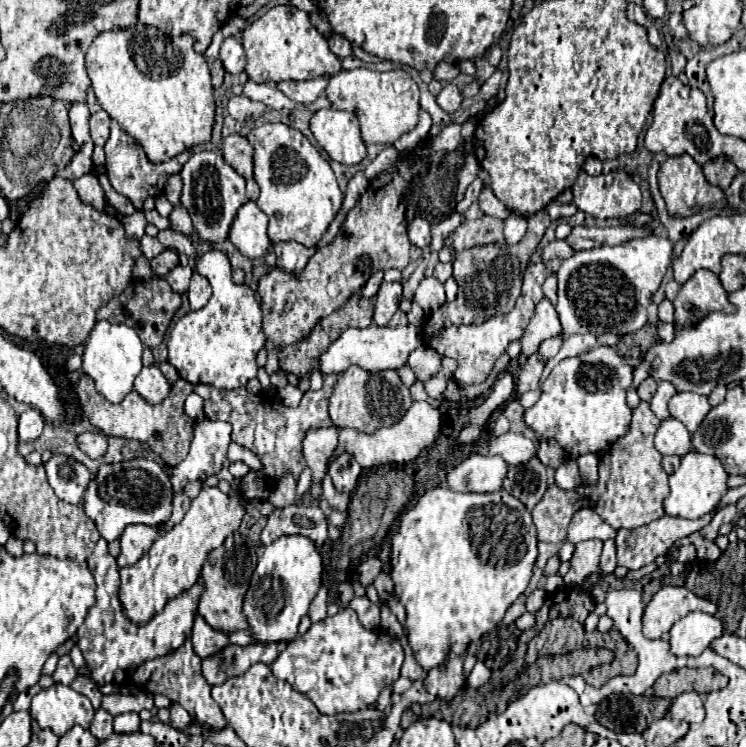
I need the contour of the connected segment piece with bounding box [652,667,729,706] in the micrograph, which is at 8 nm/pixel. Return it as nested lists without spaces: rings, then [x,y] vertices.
[[[712,667],[708,668],[680,668],[680,670],[674,670],[674,672],[668,672],[668,674],[664,674],[664,676],[660,676],[658,680],[656,680],[656,684],[652,686],[652,690],[654,690],[654,696],[660,696],[660,698],[671,698],[674,700],[680,692],[698,692],[700,694],[700,698],[702,698],[702,706],[703,703],[703,694],[708,694],[709,692],[714,692],[714,690],[720,690],[727,686],[728,678],[722,674],[718,674],[716,670]]]

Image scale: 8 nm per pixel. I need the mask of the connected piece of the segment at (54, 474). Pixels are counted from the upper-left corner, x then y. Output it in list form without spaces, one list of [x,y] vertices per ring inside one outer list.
[[[54,452],[52,458],[44,462],[44,468],[56,496],[68,504],[80,504],[82,492],[88,486],[88,480],[92,480],[86,466],[70,456]]]

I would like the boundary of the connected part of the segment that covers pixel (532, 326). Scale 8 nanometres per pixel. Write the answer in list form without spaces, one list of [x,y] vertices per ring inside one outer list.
[[[542,298],[536,304],[534,316],[532,316],[522,340],[520,340],[522,356],[528,360],[546,338],[552,338],[558,334],[560,334],[560,322],[558,322],[556,310],[548,298]]]

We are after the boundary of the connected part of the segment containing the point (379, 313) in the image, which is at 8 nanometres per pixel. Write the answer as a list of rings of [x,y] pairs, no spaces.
[[[384,282],[374,300],[374,322],[378,326],[386,326],[392,314],[398,310],[402,300],[402,284],[400,282]]]

